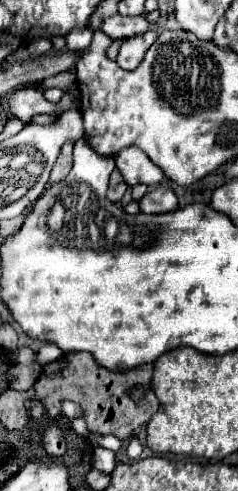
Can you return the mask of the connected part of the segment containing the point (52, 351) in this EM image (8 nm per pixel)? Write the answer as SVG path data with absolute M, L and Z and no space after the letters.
M45 344L39 352L37 352L37 360L45 366L45 364L49 364L49 362L55 362L57 358L61 358L63 356L63 350L59 350L59 346L55 346L55 344Z

